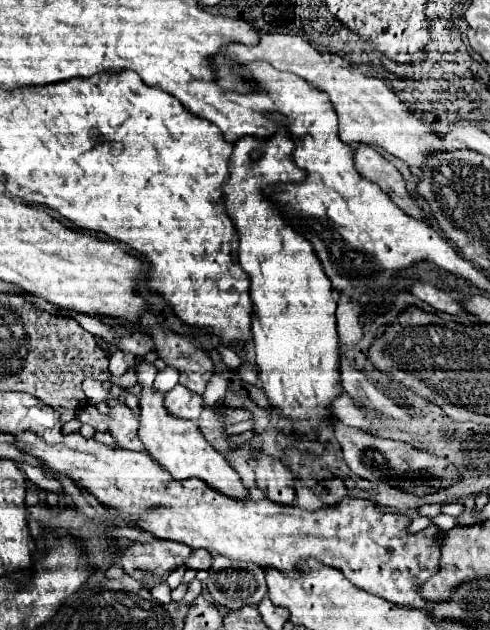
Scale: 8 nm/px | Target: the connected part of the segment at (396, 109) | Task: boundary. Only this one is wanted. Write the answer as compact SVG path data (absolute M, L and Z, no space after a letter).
M263 33L259 45L247 47L247 45L231 45L225 49L223 55L219 55L219 85L223 89L239 89L249 91L247 83L239 81L235 77L231 65L235 61L267 61L279 71L289 71L299 77L303 77L307 83L323 89L331 103L337 109L339 117L339 137L347 145L375 145L385 149L389 155L401 159L409 169L419 171L425 165L425 159L433 153L447 151L437 135L435 129L431 129L425 121L415 117L401 101L399 97L385 85L383 79L373 75L363 75L357 69L353 69L343 57L331 55L331 53L319 53L315 51L303 37L299 35L283 35L283 33Z

